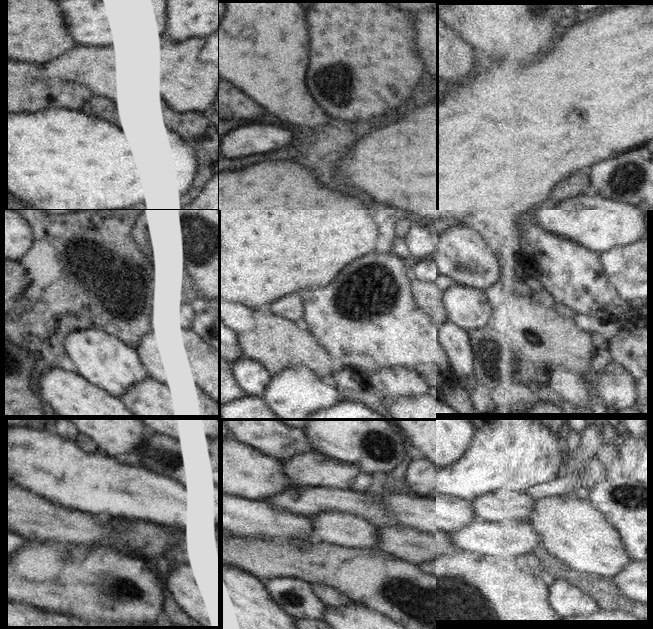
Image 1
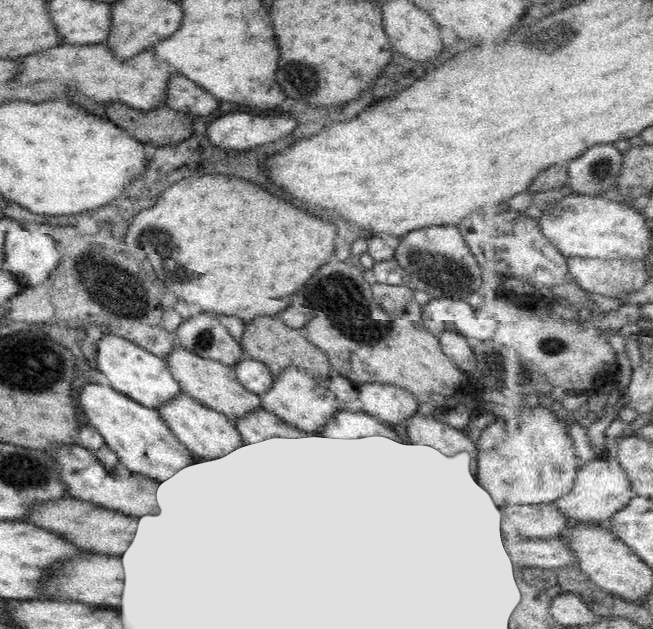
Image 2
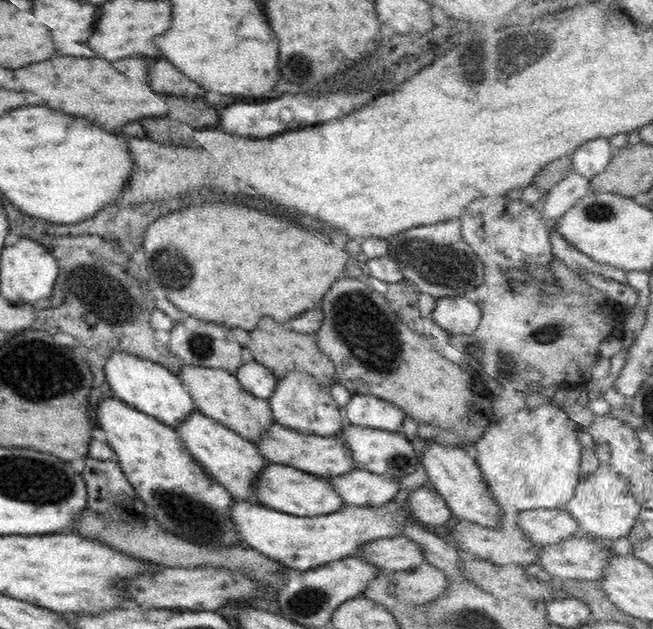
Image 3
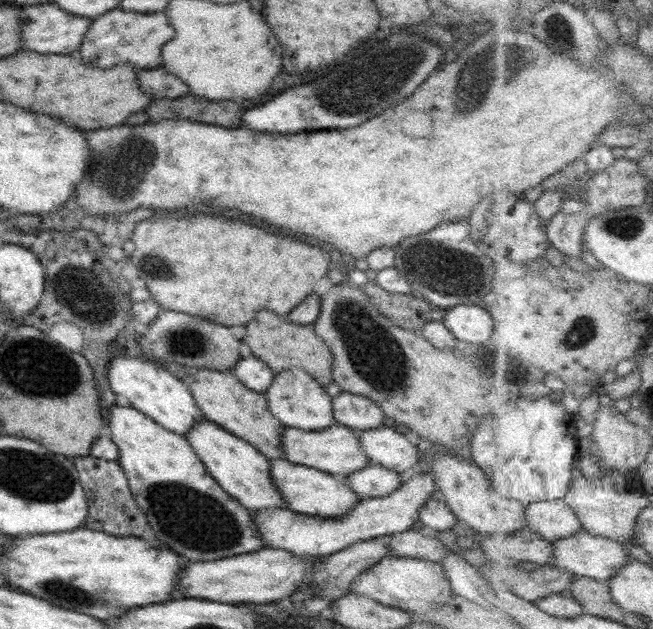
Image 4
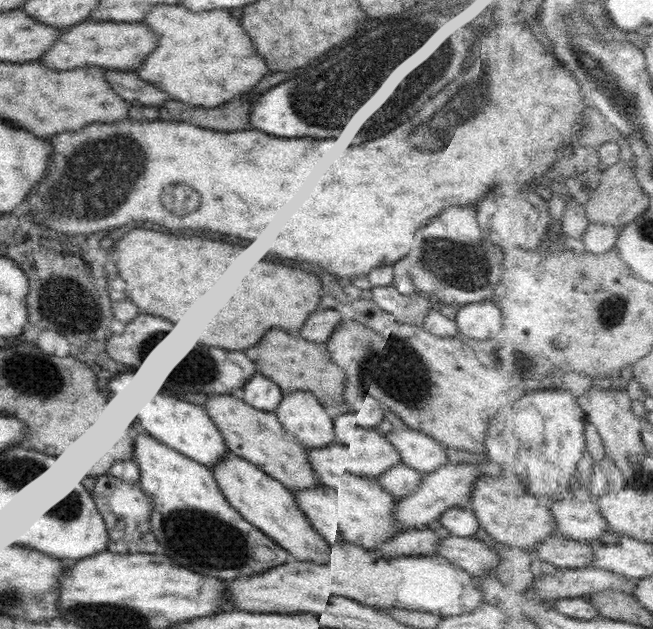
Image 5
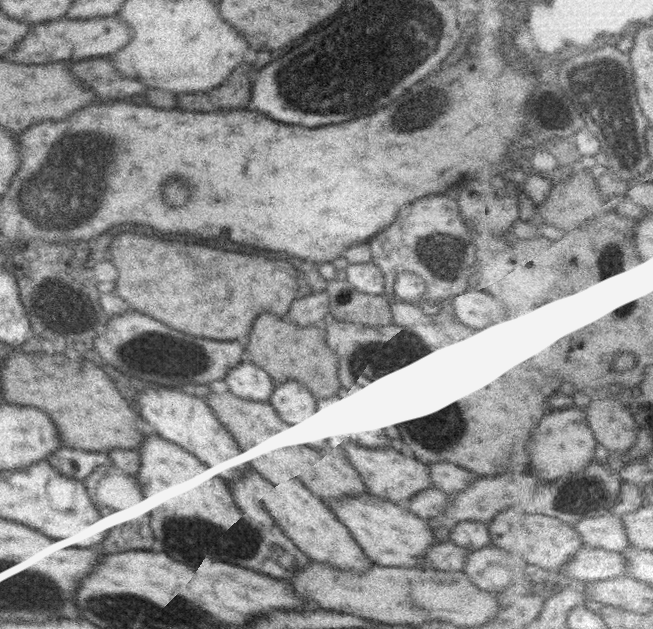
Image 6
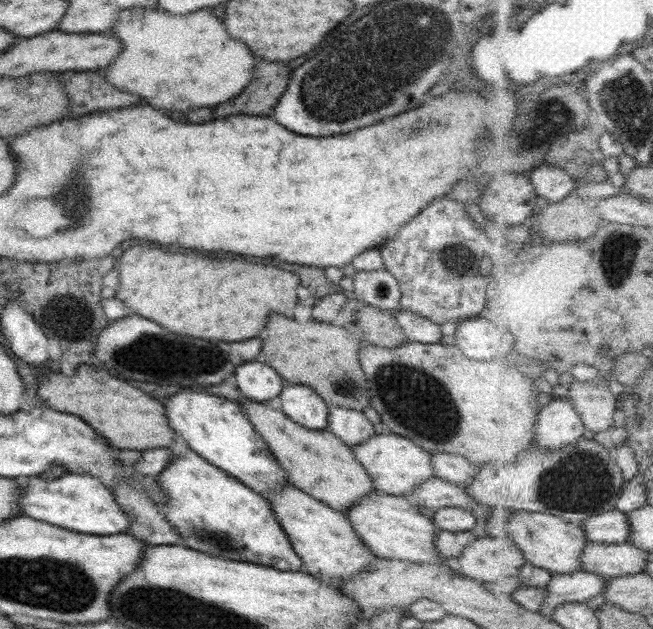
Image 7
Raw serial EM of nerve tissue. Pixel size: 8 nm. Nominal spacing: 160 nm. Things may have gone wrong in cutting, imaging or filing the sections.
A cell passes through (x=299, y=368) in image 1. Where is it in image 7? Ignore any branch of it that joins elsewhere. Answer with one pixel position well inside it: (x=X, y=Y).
(x=302, y=406)

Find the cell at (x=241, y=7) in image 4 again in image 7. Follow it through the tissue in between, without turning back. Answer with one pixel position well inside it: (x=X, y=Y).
(x=177, y=62)

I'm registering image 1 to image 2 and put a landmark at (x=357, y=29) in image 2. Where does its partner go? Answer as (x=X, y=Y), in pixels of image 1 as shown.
(x=378, y=31)

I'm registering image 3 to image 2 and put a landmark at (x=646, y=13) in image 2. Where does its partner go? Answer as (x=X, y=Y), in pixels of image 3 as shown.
(x=648, y=8)

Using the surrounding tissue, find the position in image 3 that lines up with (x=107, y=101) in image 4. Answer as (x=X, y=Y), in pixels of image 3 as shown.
(x=116, y=108)

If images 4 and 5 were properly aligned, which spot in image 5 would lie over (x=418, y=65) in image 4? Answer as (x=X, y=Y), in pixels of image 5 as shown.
(x=419, y=79)

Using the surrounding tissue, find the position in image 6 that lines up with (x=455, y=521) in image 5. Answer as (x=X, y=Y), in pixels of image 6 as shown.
(x=459, y=535)

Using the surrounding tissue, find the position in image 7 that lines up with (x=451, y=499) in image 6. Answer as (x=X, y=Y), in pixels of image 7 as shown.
(x=432, y=483)

